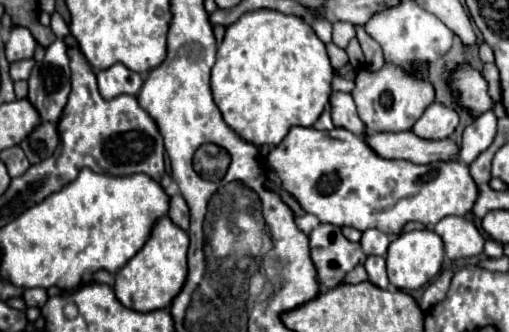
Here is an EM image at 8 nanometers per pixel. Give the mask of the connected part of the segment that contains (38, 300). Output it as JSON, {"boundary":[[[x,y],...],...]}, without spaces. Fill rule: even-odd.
{"boundary":[[[28,288],[28,290],[24,290],[22,296],[28,306],[38,306],[38,308],[42,308],[48,300],[48,292],[44,288]]]}

